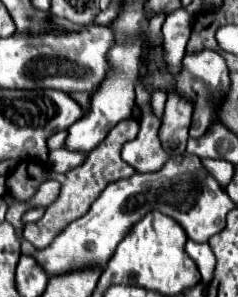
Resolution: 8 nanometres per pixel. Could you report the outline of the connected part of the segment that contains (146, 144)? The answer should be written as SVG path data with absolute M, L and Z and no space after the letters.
M136 86L136 100L142 106L140 134L134 142L128 142L122 148L122 160L136 168L136 172L158 172L160 166L168 160L168 154L158 140L160 120L150 112L150 92Z

